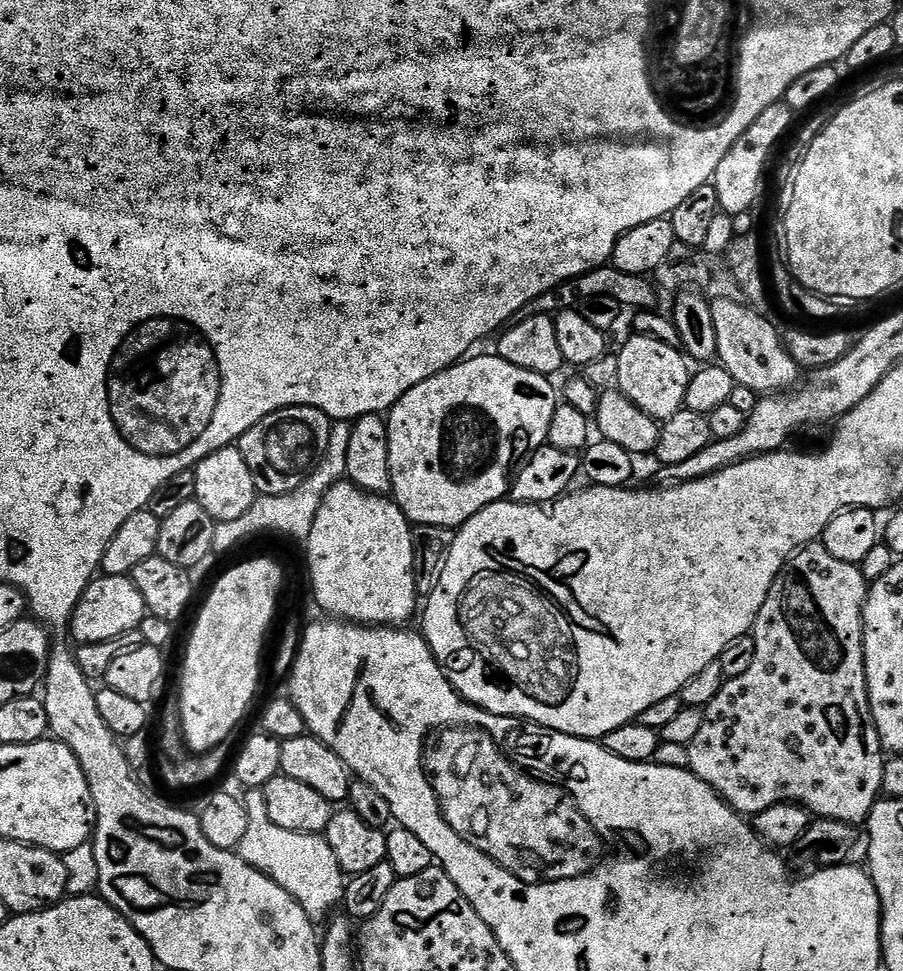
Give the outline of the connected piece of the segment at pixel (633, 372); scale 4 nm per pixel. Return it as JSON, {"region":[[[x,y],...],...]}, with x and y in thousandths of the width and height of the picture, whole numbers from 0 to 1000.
{"region":[[[700,344],[682,367],[684,389],[682,395],[702,418],[728,435],[741,433],[757,420],[757,407],[762,401],[763,372],[752,357],[724,346]]]}

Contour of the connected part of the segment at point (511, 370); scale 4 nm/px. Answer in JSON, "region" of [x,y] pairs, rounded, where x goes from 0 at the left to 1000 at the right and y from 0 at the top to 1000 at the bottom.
{"region":[[[519,366],[458,398],[429,425],[433,510],[457,541],[508,545],[540,519],[559,514],[580,475],[604,460],[609,430],[614,430],[618,415],[618,400],[616,404],[612,392],[595,383],[578,381],[578,377],[565,377],[551,366],[527,366]]]}

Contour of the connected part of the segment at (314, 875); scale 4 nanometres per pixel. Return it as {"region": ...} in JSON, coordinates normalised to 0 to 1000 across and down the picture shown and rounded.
{"region":[[[276,815],[270,824],[270,833],[275,839],[275,850],[264,874],[265,882],[321,920],[346,949],[354,950],[372,930],[373,934],[381,927],[383,900],[374,892],[370,875],[365,875],[358,860],[312,855],[312,851],[303,851],[303,847],[299,847],[299,838],[295,838],[291,815]]]}

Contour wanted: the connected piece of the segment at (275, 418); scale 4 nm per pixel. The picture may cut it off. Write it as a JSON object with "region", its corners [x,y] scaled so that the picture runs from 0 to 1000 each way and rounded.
{"region":[[[315,420],[311,424],[305,424],[302,428],[296,428],[293,433],[288,433],[264,454],[268,472],[272,472],[272,480],[277,480],[283,493],[283,506],[290,511],[311,511],[329,503],[333,496],[341,492],[342,486],[355,473],[353,470],[362,461],[364,464],[369,457],[369,434],[363,432],[360,424],[351,420]]]}

